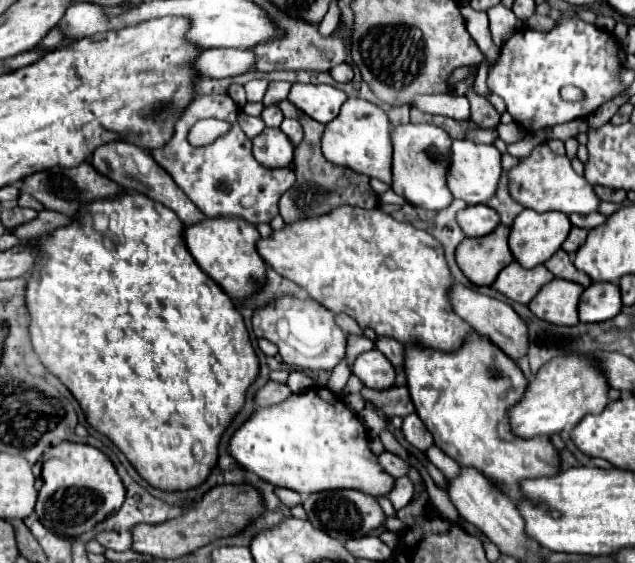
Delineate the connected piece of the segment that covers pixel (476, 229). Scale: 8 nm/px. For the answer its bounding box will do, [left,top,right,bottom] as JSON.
[456,205,500,237]

